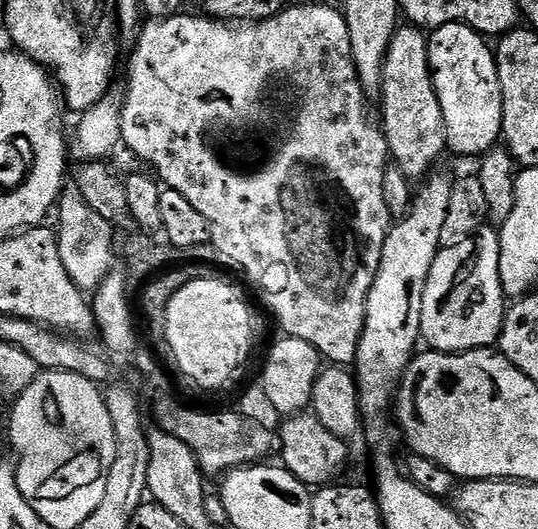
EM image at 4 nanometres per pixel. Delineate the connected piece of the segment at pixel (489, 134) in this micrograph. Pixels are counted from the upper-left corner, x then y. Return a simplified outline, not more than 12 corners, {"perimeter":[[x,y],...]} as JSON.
{"perimeter":[[463,22],[429,35],[449,153],[502,138],[498,59]]}

